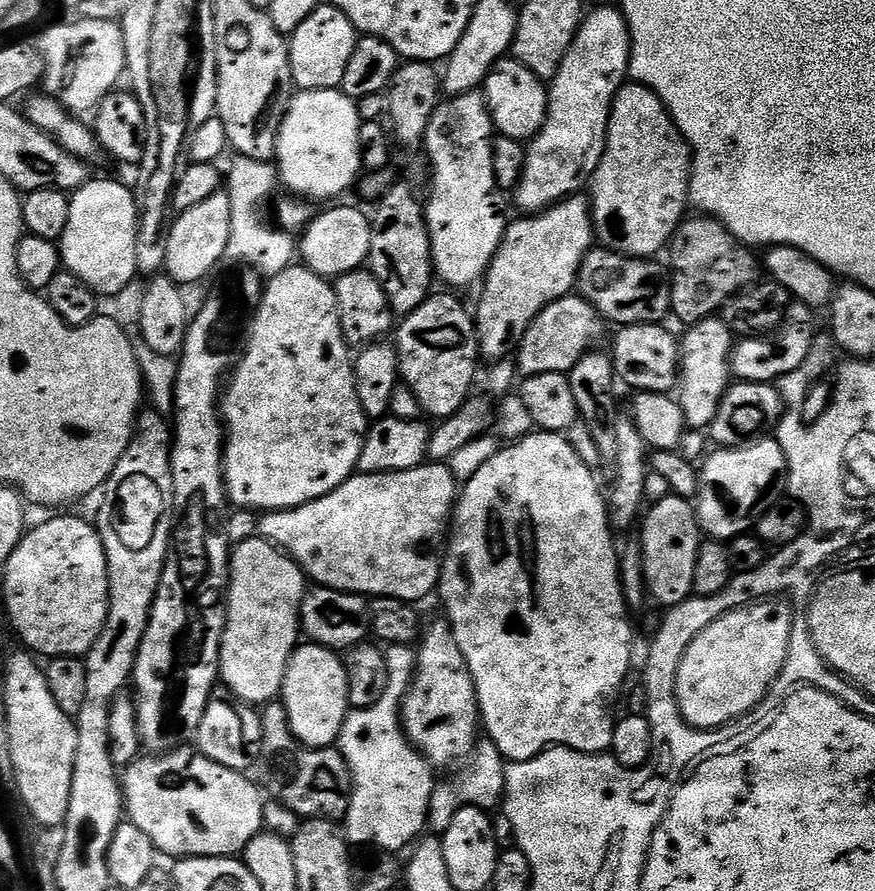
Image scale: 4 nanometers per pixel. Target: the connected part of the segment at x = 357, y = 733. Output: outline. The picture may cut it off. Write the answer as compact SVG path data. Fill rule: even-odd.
M393 644L386 655L386 694L382 694L374 706L352 708L340 731L338 750L352 774L352 801L342 821L342 831L349 845L375 846L399 853L420 831L425 831L434 768L409 742L400 719L400 705L416 675L416 648Z

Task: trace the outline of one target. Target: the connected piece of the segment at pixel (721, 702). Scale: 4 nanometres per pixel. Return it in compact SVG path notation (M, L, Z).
M760 598L749 602L743 608L735 608L722 618L710 622L702 634L698 634L686 646L682 654L682 662L676 671L674 698L680 719L691 728L706 734L714 734L722 730L725 724L739 720L742 714L754 712L764 700L766 694L776 681L785 658L788 656L794 623L794 611L784 598Z

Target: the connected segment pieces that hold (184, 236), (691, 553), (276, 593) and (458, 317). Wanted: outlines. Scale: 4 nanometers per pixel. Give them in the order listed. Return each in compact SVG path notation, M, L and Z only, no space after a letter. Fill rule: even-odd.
M227 191L210 194L206 202L190 206L171 221L166 235L166 262L164 272L181 286L204 280L216 268L216 263L225 259L230 242L230 198Z
M670 494L662 498L662 502L651 505L647 512L643 517L644 528L639 529L647 595L663 606L681 604L692 596L694 562L698 562L698 550L702 543L702 529L696 518L696 509L687 499Z
M263 539L243 540L231 549L231 575L226 589L224 633L221 636L219 679L239 700L253 706L263 706L281 695L288 659L298 647L300 604L304 601L306 577L300 565L275 544Z
M429 295L395 329L394 347L400 359L403 383L418 398L421 409L435 418L454 415L470 399L478 367L476 325L473 317L452 296Z

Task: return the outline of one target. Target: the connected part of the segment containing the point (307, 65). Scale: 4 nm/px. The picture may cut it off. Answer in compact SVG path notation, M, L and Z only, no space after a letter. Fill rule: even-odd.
M321 2L290 34L288 40L288 57L292 67L292 82L299 91L339 89L342 74L350 62L350 54L354 54L354 46L358 33L350 18L342 14L331 2Z

